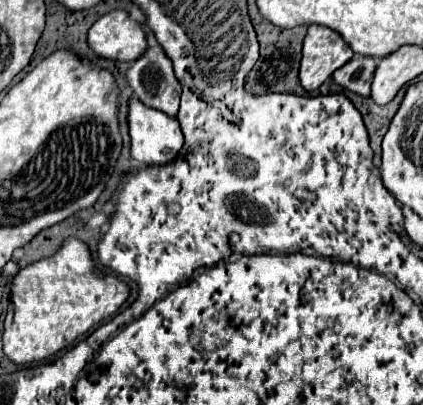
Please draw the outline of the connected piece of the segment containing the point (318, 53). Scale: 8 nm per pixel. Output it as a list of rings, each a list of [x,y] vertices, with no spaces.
[[[309,25],[303,39],[303,57],[299,79],[305,91],[315,91],[335,69],[353,57],[351,47],[329,27]]]

